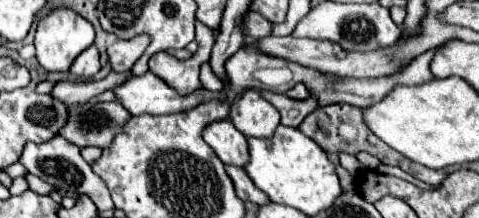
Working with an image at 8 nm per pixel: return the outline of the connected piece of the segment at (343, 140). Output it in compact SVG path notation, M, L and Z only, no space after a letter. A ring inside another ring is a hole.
M352 105L318 107L316 111L312 111L312 113L300 123L298 129L300 129L304 135L308 135L310 139L314 139L320 147L324 147L328 155L336 155L336 153L340 153L340 151L350 153L350 155L356 155L356 153L360 153L360 151L366 151L366 153L378 157L384 165L396 165L396 167L400 167L402 171L408 171L410 175L426 181L426 183L432 183L432 185L440 185L440 183L446 179L446 175L450 175L452 171L460 169L458 165L452 165L452 167L444 167L444 169L434 171L434 169L428 169L428 167L424 167L424 165L416 165L416 163L408 161L408 157L404 157L402 153L396 153L396 151L388 149L388 145L384 145L384 141L380 141L380 139L364 125L364 121L362 121L362 111L360 111L358 107L352 107Z

